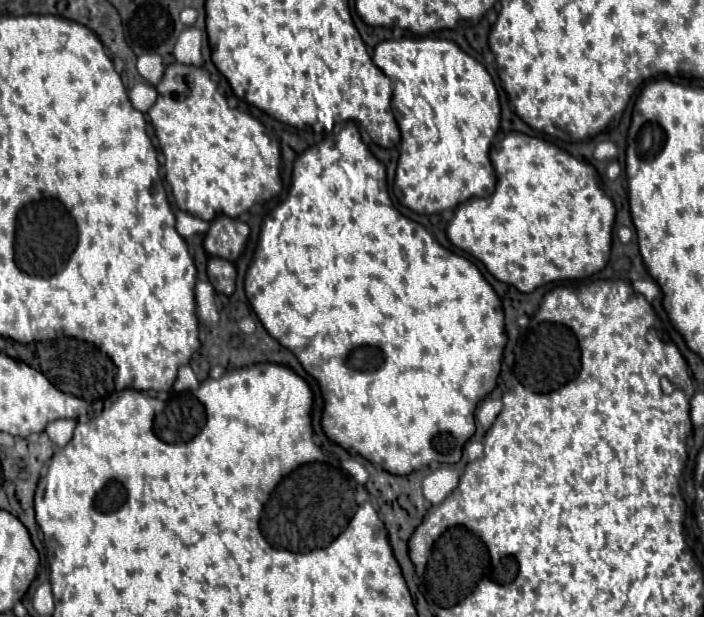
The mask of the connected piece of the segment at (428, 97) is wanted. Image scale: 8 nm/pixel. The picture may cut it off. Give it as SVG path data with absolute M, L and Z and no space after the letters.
M410 37L410 39L396 39L396 41L384 41L374 49L372 55L376 67L380 67L386 77L392 81L392 89L394 89L394 97L392 97L392 105L394 105L394 117L396 123L400 127L402 133L402 147L400 147L400 159L398 159L398 169L396 169L396 187L400 187L404 199L402 203L406 207L410 207L416 213L436 213L442 209L452 209L458 207L460 203L464 203L470 197L488 197L494 193L496 187L496 171L492 167L490 161L490 143L500 127L500 101L498 101L498 91L496 85L490 77L490 73L484 69L484 65L480 65L474 57L470 57L468 53L464 53L454 41L450 39L440 39L440 37Z

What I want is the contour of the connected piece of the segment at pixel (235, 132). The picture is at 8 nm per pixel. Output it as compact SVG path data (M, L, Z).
M172 63L164 69L156 89L158 101L150 107L148 117L156 127L156 137L166 159L166 181L170 183L176 205L182 211L188 211L204 221L212 221L220 215L238 217L254 203L268 201L282 191L278 140L268 135L266 127L258 119L244 111L232 109L204 67Z

